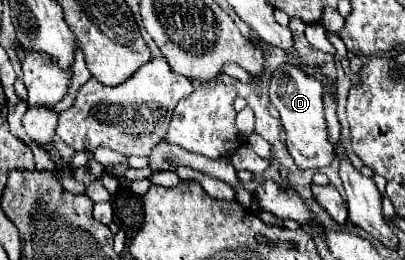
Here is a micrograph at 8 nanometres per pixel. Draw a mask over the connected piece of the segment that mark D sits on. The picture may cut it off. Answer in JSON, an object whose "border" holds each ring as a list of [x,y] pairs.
{"border":[[[294,65],[286,69],[278,69],[272,73],[270,81],[270,99],[278,109],[282,123],[286,127],[286,147],[300,169],[322,169],[332,163],[334,149],[328,141],[328,127],[324,119],[324,93],[322,83],[302,75],[302,71]]]}

